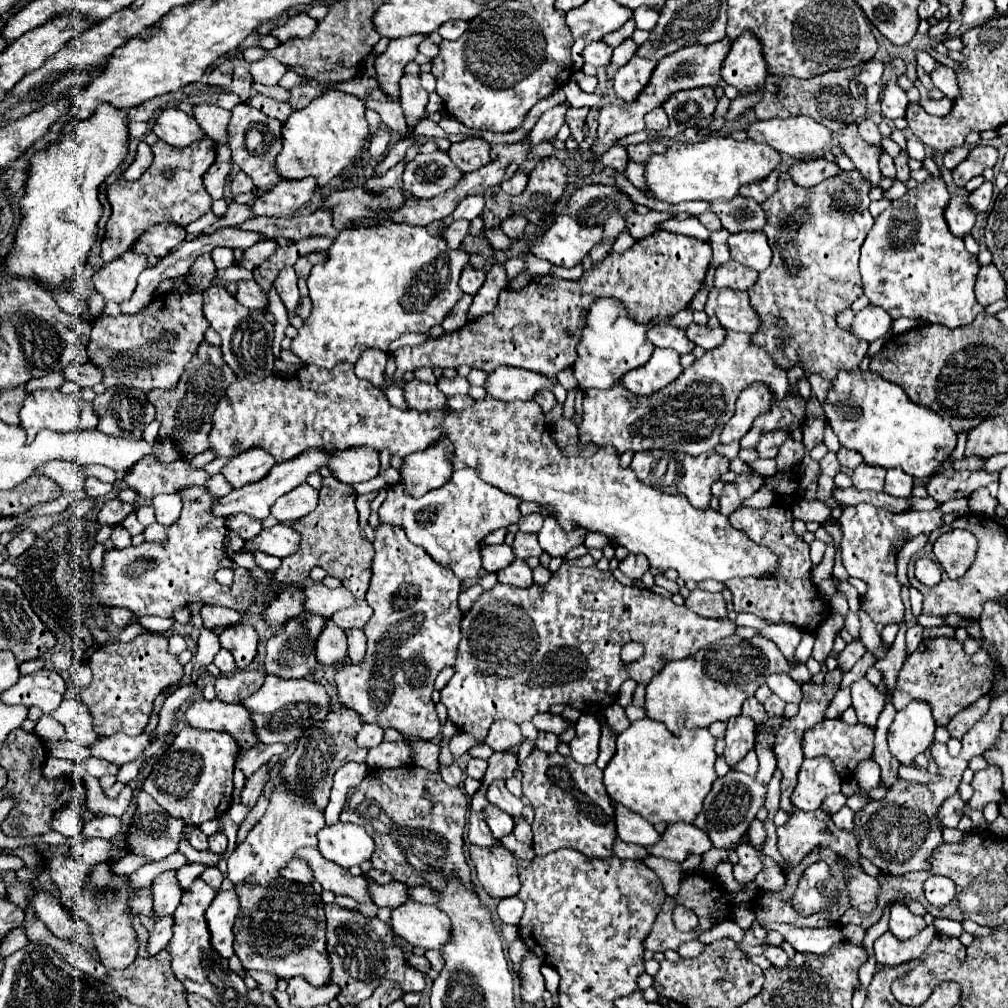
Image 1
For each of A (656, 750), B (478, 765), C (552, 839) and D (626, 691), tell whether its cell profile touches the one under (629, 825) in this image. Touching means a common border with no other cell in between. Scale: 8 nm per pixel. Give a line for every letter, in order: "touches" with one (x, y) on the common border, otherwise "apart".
A: touches (635, 811)
B: apart
C: touches (615, 821)
D: apart

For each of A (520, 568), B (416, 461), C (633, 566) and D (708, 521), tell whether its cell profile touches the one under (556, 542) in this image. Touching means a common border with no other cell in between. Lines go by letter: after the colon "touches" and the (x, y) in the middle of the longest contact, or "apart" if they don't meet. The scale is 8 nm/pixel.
A: apart
B: apart
C: apart
D: touches (563, 527)

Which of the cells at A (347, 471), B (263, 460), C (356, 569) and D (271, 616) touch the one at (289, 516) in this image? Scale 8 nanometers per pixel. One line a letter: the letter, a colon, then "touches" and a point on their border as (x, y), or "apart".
A: apart
B: apart
C: touches (310, 511)
D: apart

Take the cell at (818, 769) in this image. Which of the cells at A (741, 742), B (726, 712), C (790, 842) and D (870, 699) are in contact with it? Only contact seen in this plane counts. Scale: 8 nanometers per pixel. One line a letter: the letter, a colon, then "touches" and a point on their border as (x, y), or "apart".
A: apart
B: apart
C: touches (807, 810)
D: apart

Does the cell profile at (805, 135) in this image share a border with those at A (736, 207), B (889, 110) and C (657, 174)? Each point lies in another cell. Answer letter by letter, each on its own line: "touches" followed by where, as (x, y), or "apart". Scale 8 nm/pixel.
A: apart
B: apart
C: touches (764, 143)

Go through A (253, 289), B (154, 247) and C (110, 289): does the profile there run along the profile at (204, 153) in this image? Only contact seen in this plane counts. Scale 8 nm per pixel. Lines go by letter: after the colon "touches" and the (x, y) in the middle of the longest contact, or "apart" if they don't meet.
A: apart
B: touches (155, 225)
C: touches (119, 256)

